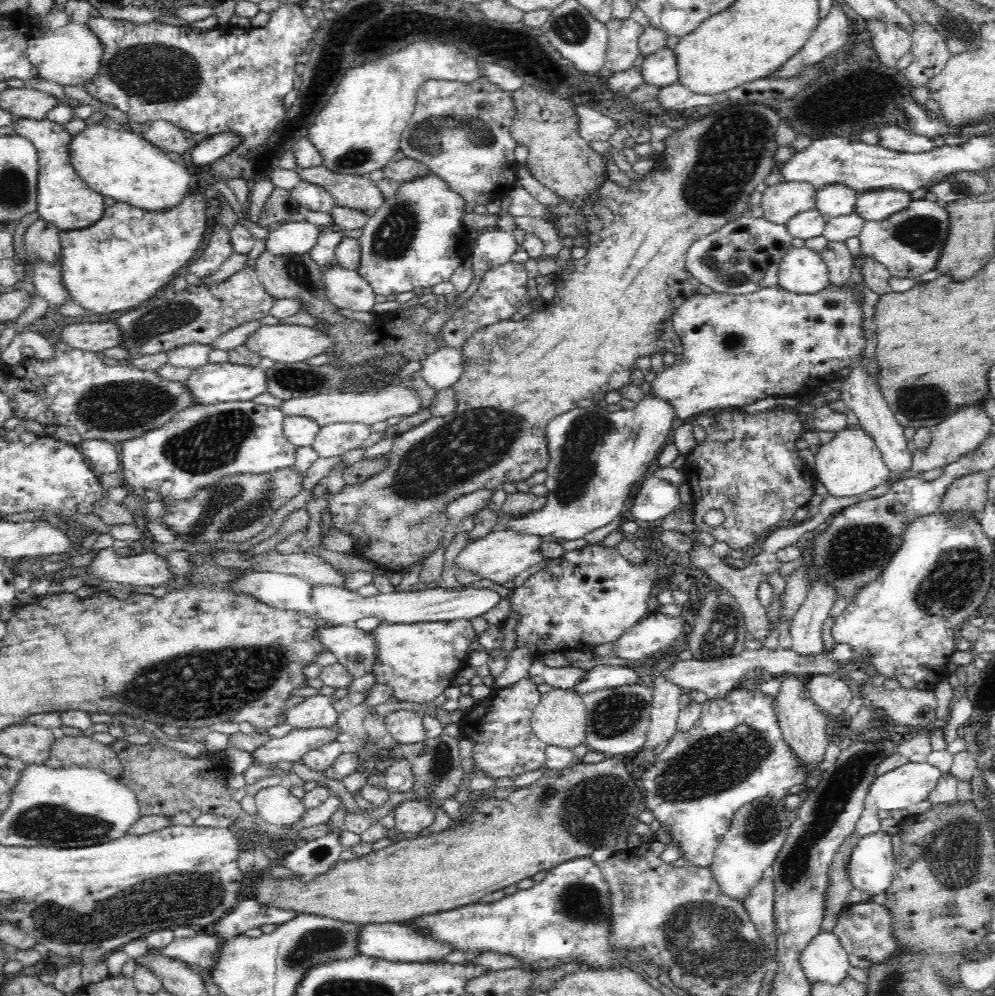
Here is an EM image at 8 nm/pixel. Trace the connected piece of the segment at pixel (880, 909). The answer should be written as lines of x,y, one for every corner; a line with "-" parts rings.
867,901
856,905
846,905
836,919
833,931
840,939
849,956
849,963
865,969
868,965
884,960
895,949
889,935
889,914
882,904

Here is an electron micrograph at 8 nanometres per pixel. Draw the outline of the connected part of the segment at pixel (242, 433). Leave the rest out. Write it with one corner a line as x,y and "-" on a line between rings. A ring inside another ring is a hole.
236,401
235,403
220,403
212,406
205,406
200,404
196,408
190,408
190,410
182,411
179,415
176,415
168,424
165,424
162,428
158,428
155,431
146,432
144,436
140,436
136,440
128,440
127,443
122,444
122,458
121,458
121,470
120,475
123,477
123,482
130,488
142,488
142,490
154,489
162,493
164,500
177,499
178,497
187,497
196,487
200,485
212,482
221,476
228,473
239,472
268,472
275,468
291,465
295,460
295,446
284,436
284,412
276,407
269,407
262,404
256,404
253,401

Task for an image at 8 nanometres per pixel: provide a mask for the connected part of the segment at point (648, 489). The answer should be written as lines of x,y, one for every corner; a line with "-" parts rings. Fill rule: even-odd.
652,476
643,480
642,488
634,499
631,513
635,520
663,521
666,516
676,512
681,503
679,486

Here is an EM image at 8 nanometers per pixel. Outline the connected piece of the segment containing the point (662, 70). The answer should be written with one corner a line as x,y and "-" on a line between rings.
665,46
645,56
641,68
645,82
666,87
679,81
678,55
675,48
670,48
670,46

